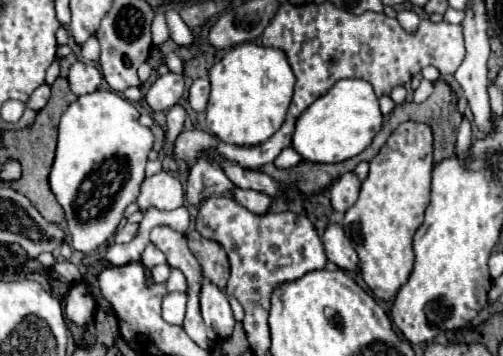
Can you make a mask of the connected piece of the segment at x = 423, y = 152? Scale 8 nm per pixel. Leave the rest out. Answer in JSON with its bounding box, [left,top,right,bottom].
[344,122,432,300]

